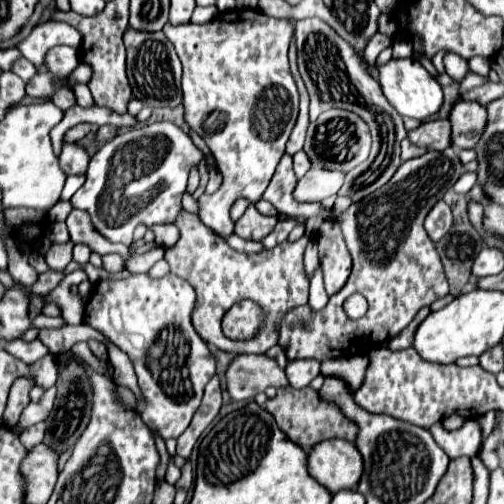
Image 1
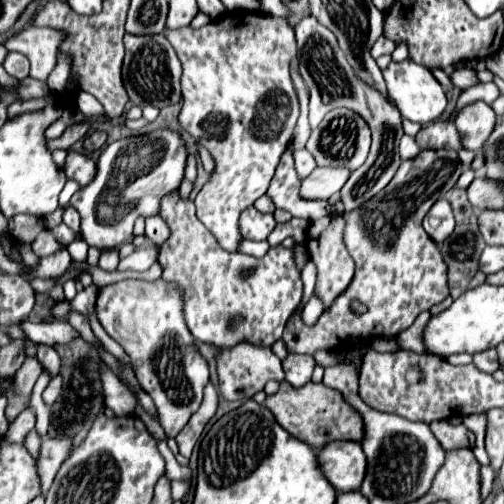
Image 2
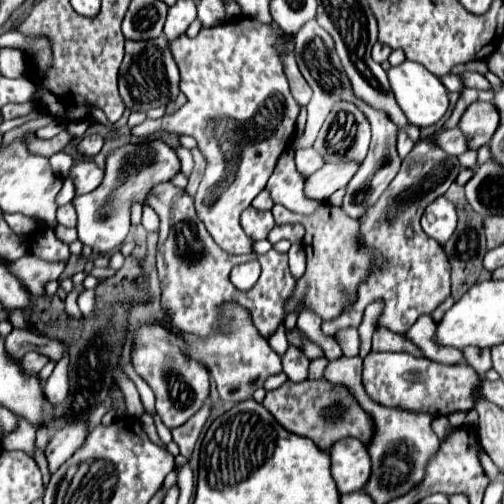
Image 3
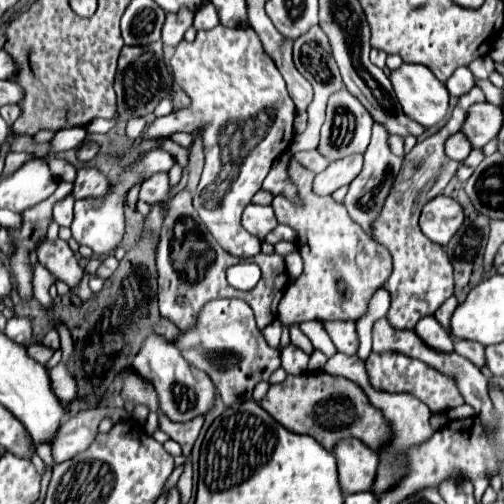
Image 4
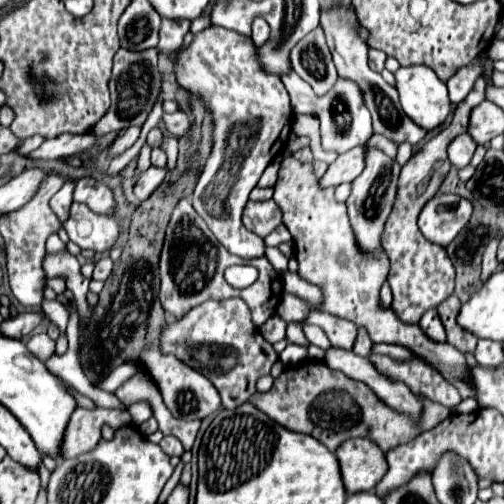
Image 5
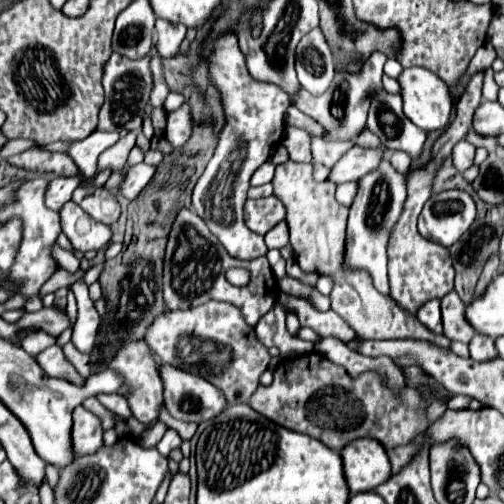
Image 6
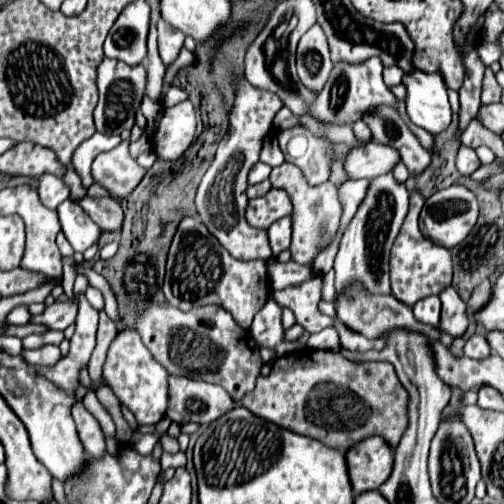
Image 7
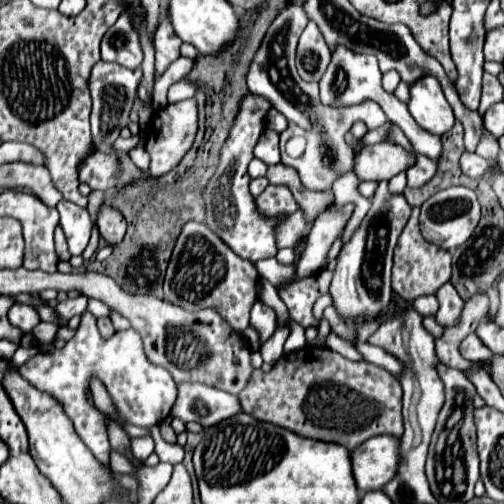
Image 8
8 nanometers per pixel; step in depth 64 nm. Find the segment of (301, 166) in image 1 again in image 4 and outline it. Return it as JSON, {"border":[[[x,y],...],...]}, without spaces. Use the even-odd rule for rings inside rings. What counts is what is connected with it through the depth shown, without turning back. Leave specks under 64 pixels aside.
{"border":[[[310,150],[310,152],[298,152],[296,156],[294,156],[298,162],[302,162],[306,168],[310,168],[312,172],[322,172],[322,170],[326,170],[326,166],[328,166],[328,160],[324,158],[324,156],[320,156],[318,154],[318,150]]]}

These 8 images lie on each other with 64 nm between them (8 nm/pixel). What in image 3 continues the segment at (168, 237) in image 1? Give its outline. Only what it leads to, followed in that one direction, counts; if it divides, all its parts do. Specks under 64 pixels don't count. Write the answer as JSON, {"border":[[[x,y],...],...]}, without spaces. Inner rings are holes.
{"border":[[[144,206],[144,210],[142,210],[142,224],[144,224],[146,232],[156,232],[160,226],[156,212],[150,206]]]}

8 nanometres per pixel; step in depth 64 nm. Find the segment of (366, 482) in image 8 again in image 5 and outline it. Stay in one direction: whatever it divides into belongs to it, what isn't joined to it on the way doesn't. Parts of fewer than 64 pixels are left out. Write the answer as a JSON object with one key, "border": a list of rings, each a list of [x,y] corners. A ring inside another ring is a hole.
{"border":[[[348,440],[336,450],[348,494],[374,490],[388,472],[386,456],[372,440]]]}

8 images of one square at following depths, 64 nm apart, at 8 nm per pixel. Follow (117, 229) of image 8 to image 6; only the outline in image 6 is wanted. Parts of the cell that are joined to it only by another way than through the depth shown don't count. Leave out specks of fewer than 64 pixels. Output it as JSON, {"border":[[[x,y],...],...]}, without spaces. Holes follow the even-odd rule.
{"border":[[[76,188],[72,200],[86,210],[94,220],[112,226],[120,218],[120,204],[112,192],[106,188]]]}

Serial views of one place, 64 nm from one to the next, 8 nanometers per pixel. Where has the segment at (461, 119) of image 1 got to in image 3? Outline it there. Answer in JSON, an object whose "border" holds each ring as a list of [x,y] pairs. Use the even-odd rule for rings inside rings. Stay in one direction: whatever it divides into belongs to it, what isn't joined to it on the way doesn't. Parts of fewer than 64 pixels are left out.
{"border":[[[474,102],[462,114],[458,128],[464,132],[468,146],[478,150],[480,146],[492,140],[492,134],[496,132],[498,124],[500,124],[500,114],[492,102]]]}

